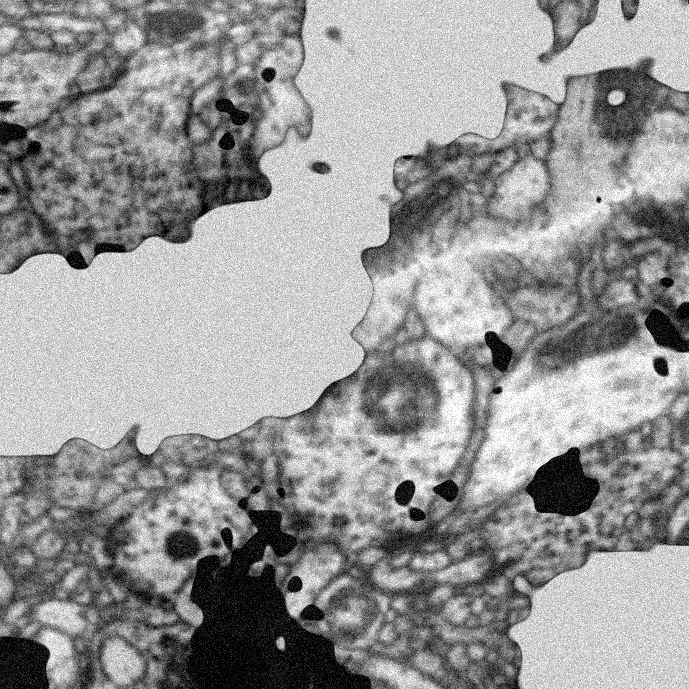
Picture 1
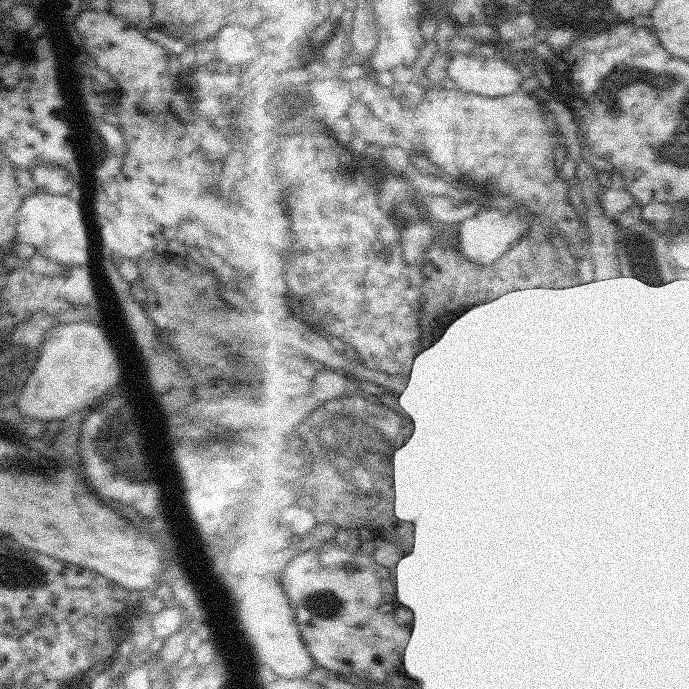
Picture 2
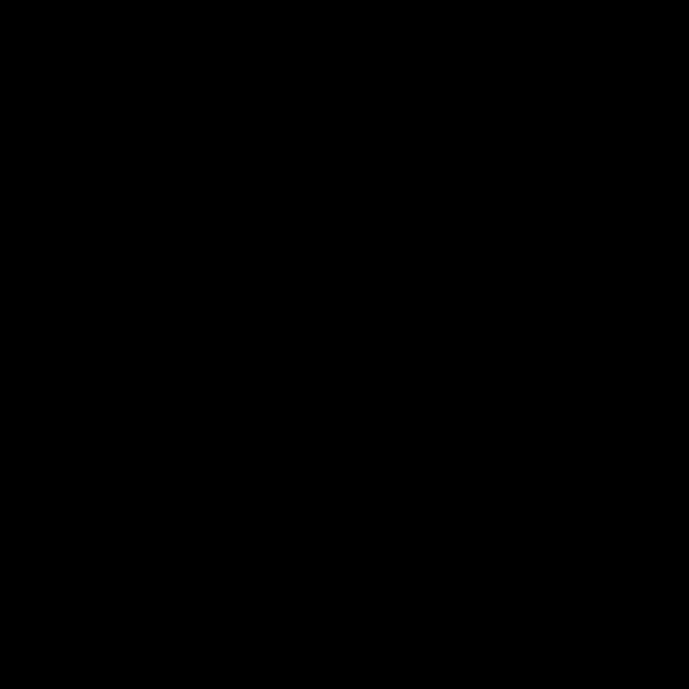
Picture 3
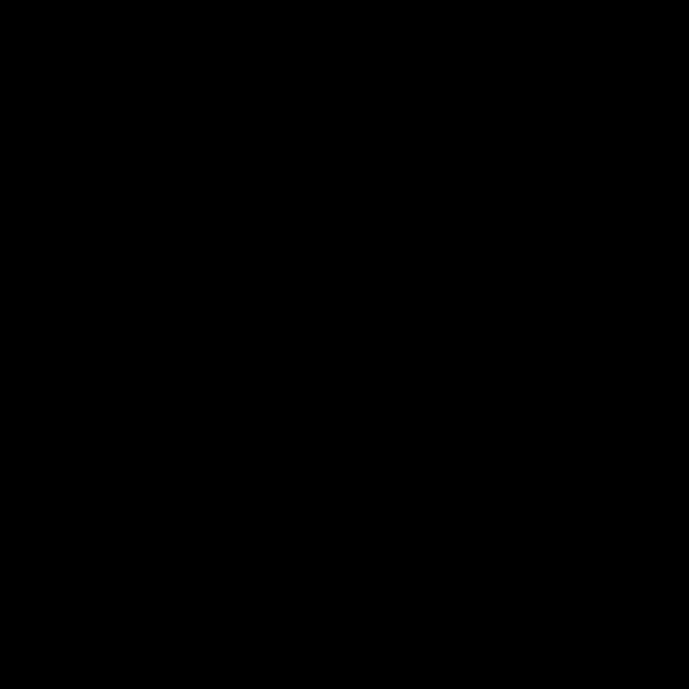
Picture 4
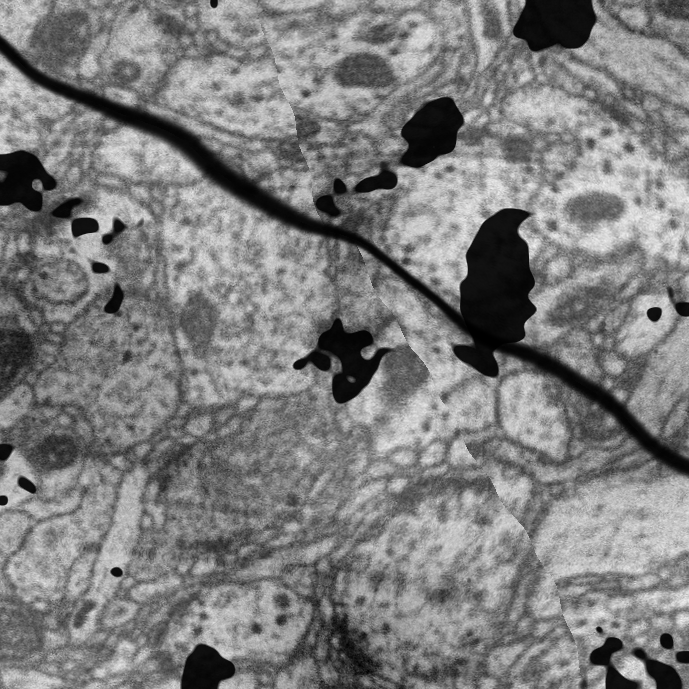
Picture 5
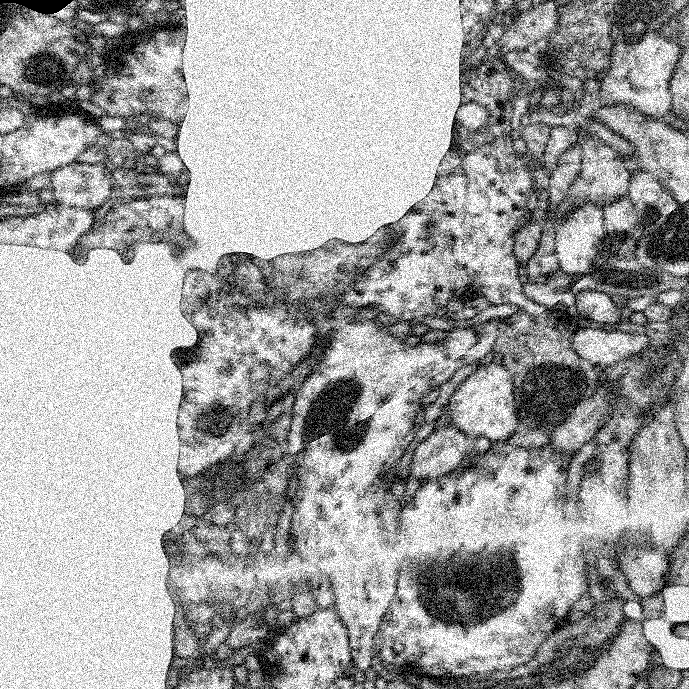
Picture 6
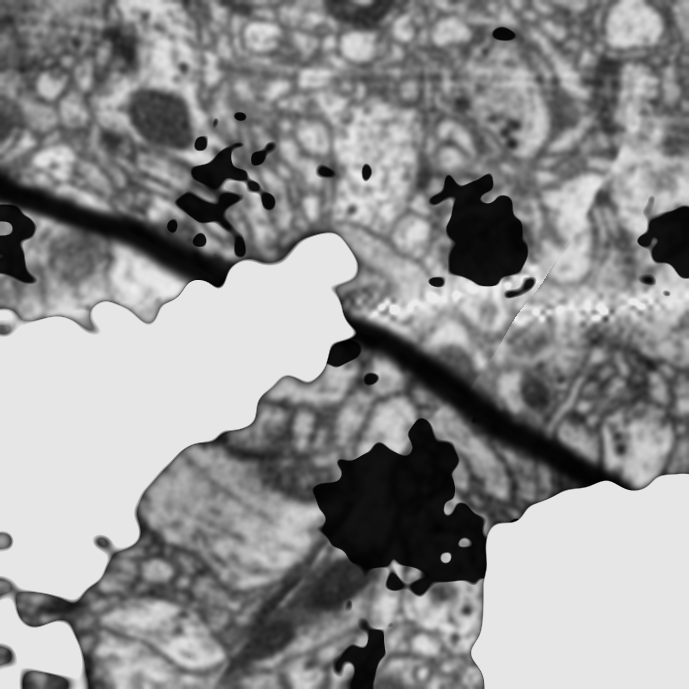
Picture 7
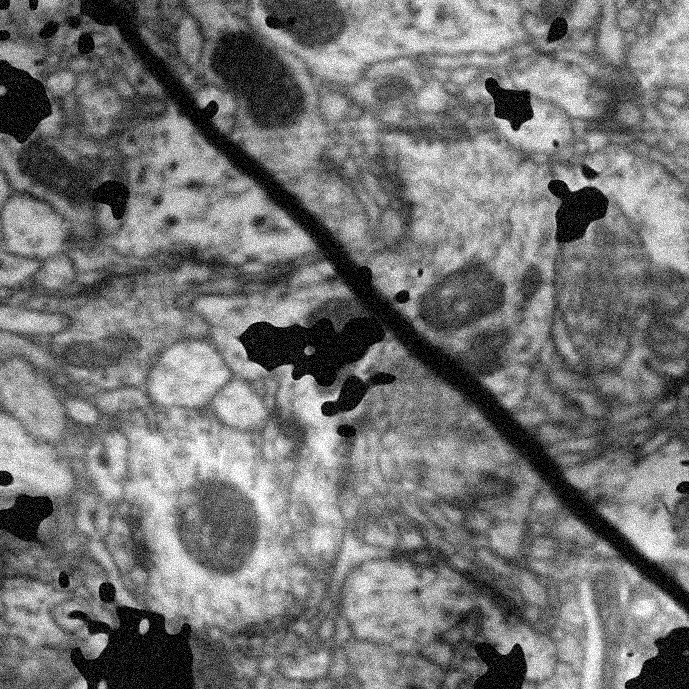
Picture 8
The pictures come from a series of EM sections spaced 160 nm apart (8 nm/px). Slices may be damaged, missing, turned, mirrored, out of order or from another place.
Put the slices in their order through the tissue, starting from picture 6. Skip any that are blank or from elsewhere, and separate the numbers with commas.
6, 8, 5, 1, 2, 7

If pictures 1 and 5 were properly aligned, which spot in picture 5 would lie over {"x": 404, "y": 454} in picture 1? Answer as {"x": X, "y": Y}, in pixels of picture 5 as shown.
{"x": 448, "y": 562}

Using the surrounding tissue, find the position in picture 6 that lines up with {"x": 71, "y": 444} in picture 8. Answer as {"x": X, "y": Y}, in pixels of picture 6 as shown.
{"x": 619, "y": 494}

